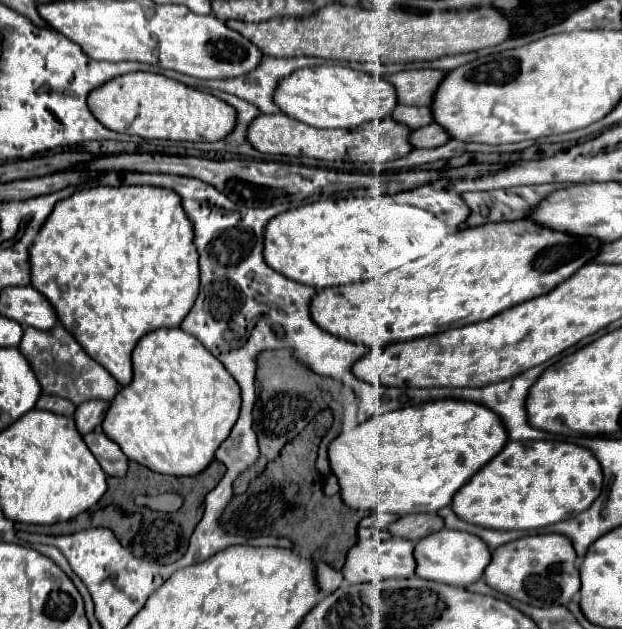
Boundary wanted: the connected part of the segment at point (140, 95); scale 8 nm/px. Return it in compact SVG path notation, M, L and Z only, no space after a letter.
M128 73L108 81L90 93L88 105L108 129L116 133L140 135L144 139L172 139L172 141L220 141L226 139L236 125L238 115L232 105L218 97L188 87L180 81L158 73Z

